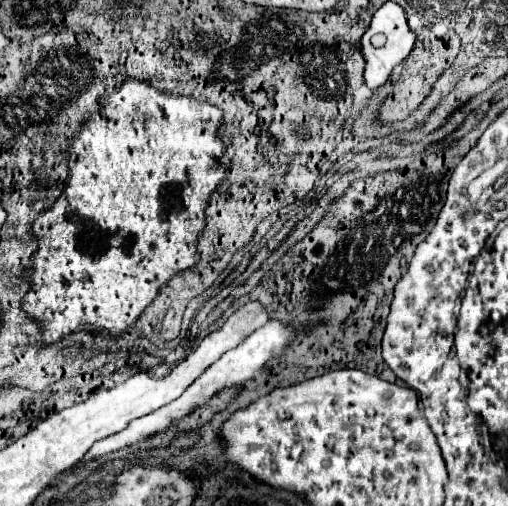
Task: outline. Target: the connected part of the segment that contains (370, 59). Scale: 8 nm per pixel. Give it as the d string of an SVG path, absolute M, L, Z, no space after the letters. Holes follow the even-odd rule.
M386 2L384 6L380 6L380 8L376 10L376 14L372 16L370 28L368 28L366 34L362 36L362 54L364 54L364 60L366 60L366 70L364 70L366 86L368 86L370 90L384 86L384 84L388 82L394 66L402 64L402 62L408 58L408 54L412 52L414 44L416 44L416 36L414 36L414 32L412 32L410 26L408 26L406 10L404 10L400 4L396 4L396 2ZM376 34L384 34L384 36L386 36L386 44L384 44L384 46L378 46L378 48L376 48L376 46L372 44L372 36L376 36Z

